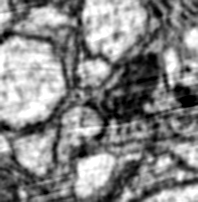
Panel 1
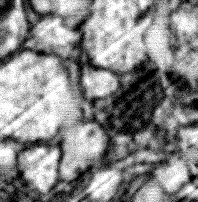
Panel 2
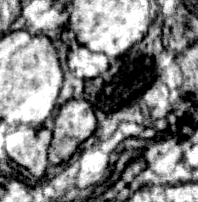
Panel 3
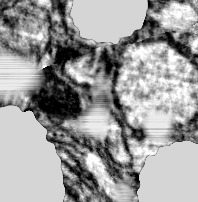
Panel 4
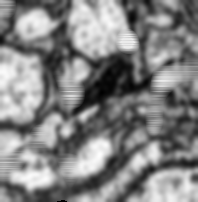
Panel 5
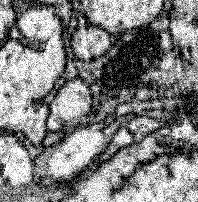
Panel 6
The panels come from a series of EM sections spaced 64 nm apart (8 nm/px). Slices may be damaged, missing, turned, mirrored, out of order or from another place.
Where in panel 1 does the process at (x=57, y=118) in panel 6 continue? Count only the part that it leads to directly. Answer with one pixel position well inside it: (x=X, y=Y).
(x=84, y=121)

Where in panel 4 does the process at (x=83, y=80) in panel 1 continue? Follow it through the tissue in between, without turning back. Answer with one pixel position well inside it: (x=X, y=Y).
(x=84, y=70)

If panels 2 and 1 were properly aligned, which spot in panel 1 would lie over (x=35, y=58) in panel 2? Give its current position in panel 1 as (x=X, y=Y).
(x=23, y=39)

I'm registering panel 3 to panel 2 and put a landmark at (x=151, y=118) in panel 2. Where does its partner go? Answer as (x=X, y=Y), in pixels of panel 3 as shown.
(x=140, y=101)

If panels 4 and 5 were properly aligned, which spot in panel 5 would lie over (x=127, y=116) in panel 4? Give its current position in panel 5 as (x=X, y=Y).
(x=34, y=117)

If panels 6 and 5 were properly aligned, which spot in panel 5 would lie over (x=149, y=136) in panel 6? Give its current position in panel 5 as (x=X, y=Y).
(x=158, y=140)

